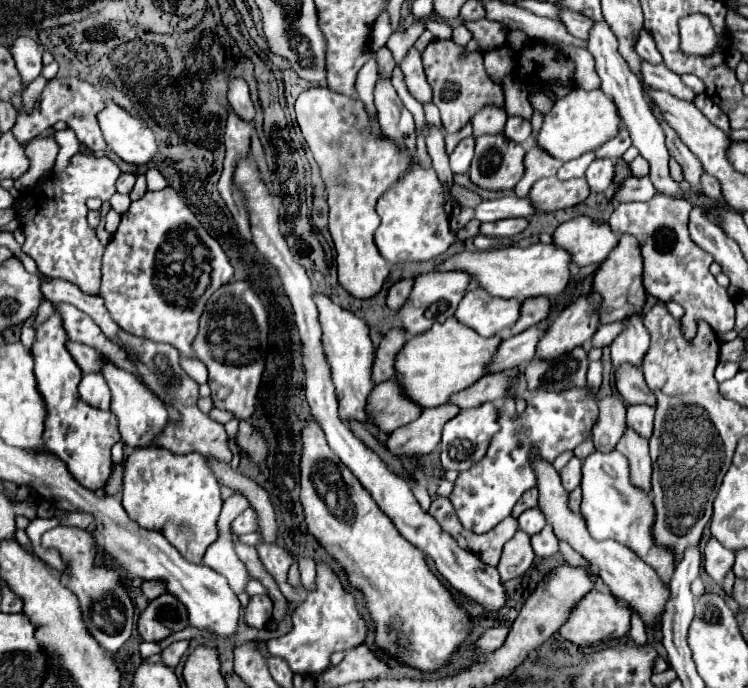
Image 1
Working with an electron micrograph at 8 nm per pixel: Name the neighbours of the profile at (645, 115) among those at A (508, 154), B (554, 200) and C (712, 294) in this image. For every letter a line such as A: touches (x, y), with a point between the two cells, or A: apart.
A: apart
B: apart
C: touches (669, 195)

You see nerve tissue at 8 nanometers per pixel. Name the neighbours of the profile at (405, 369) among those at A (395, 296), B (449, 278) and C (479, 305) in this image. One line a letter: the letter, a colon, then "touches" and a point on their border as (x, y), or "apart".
A: apart
B: touches (431, 326)
C: touches (475, 330)

